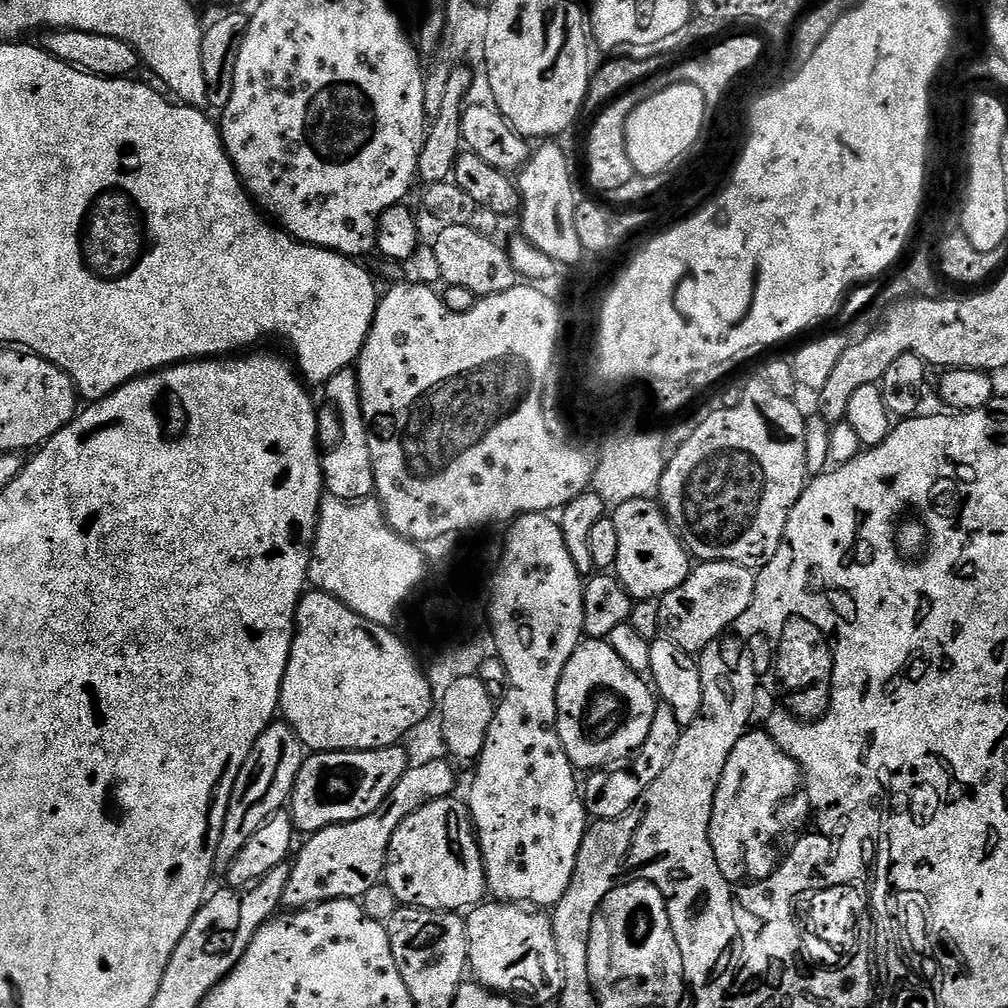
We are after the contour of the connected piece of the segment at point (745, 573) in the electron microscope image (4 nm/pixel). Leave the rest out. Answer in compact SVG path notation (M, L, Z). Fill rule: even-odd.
M721 560L700 562L688 573L686 582L660 597L660 622L667 639L693 654L703 652L710 642L724 635L750 606L756 589L757 573L746 566Z

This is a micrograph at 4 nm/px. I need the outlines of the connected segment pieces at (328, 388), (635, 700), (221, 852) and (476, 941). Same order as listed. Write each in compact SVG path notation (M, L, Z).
M344 368L330 378L324 385L324 400L321 399L317 409L319 418L319 440L321 460L323 462L324 483L327 493L342 501L358 501L369 499L376 489L376 475L373 470L373 458L370 455L368 428L361 410L359 375L351 368Z
M591 638L581 642L570 662L566 662L556 701L558 736L577 770L604 770L607 764L616 766L627 761L646 742L658 703L649 681L641 673L630 670L614 654L607 640Z
M273 722L259 736L234 782L230 802L226 810L226 822L222 826L222 838L218 838L215 871L227 873L228 868L238 858L238 850L254 838L254 834L273 814L281 811L289 803L292 787L306 757L303 742L296 732L283 722Z
M481 902L467 913L466 946L468 966L475 983L502 996L537 1000L540 1004L559 1001L564 991L564 963L558 954L558 946L552 929L552 917L547 911L533 910L531 907L511 902Z

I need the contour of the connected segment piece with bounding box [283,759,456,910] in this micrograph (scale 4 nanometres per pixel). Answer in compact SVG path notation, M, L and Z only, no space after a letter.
M447 759L428 762L425 765L410 766L397 785L386 795L385 801L372 814L357 821L348 821L345 824L332 824L320 832L313 832L307 837L304 849L295 853L290 864L290 878L286 882L283 907L288 910L307 908L313 904L321 904L324 900L354 900L359 901L371 888L381 883L384 874L384 863L390 846L390 838L398 826L414 810L426 806L435 800L446 800L453 795L456 788L456 772L448 765Z

